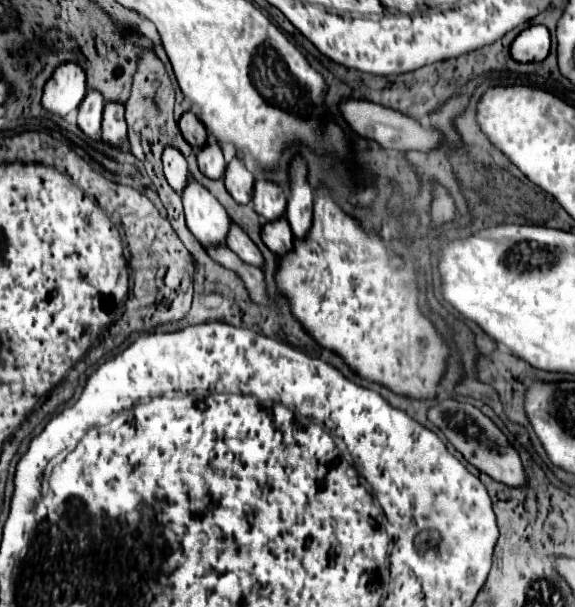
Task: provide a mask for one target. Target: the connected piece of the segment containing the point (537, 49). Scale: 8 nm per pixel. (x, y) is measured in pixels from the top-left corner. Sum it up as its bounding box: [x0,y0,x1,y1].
[510,25,550,63]

